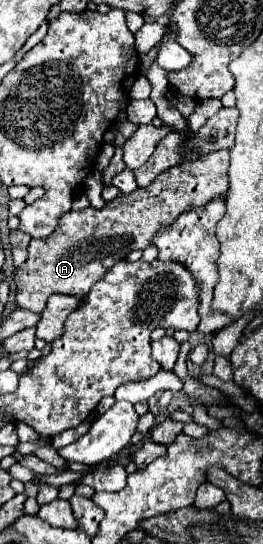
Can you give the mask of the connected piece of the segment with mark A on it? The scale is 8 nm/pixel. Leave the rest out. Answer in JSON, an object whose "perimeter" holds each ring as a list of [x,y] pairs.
{"perimeter":[[[218,150],[218,152],[212,152],[206,158],[200,158],[196,162],[174,166],[174,168],[162,172],[150,186],[138,188],[132,194],[120,194],[116,200],[108,202],[102,210],[88,206],[84,210],[66,212],[60,218],[52,236],[48,236],[44,240],[34,238],[30,242],[28,262],[22,268],[16,268],[16,286],[18,286],[16,304],[18,304],[18,308],[41,313],[48,298],[56,292],[84,296],[90,290],[90,286],[96,280],[100,280],[118,260],[126,258],[126,254],[132,250],[148,248],[154,234],[164,230],[164,226],[168,226],[168,222],[174,222],[182,212],[204,206],[204,204],[212,202],[212,198],[224,198],[226,190],[228,190],[228,164],[230,164],[228,150]]]}

